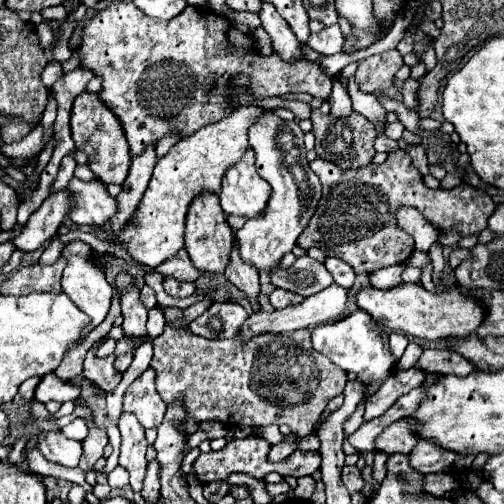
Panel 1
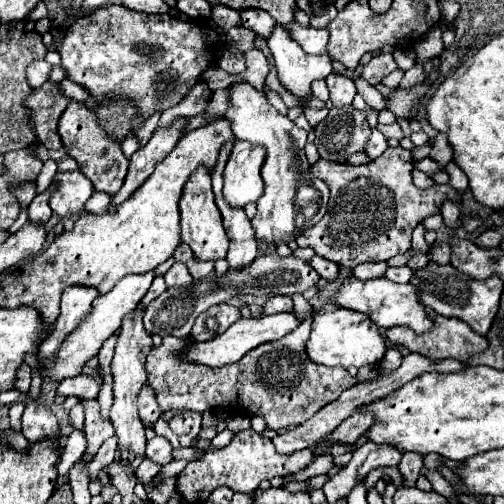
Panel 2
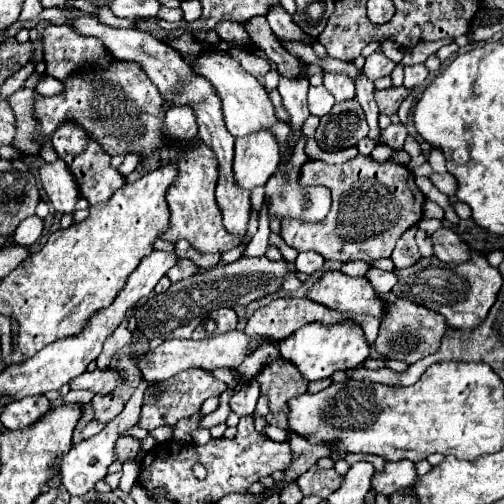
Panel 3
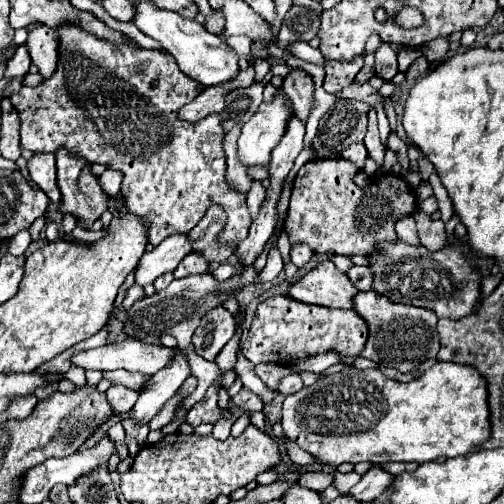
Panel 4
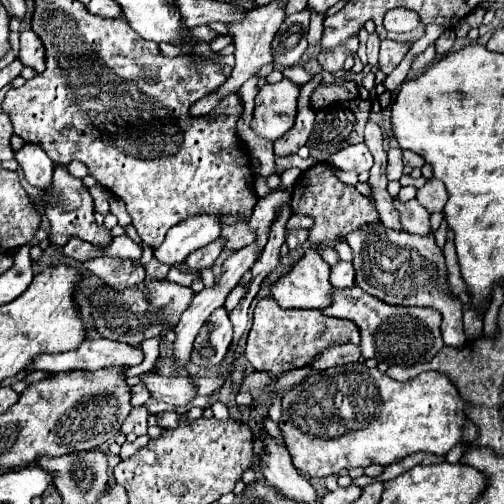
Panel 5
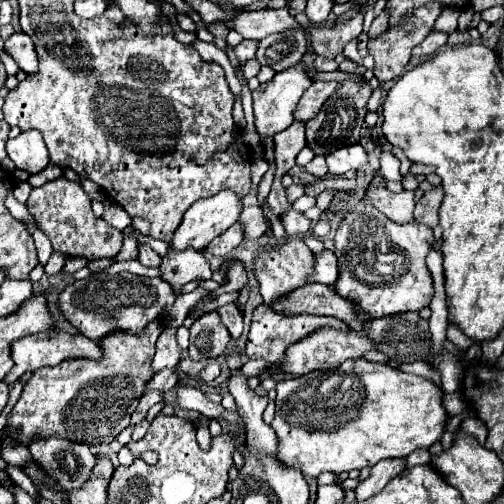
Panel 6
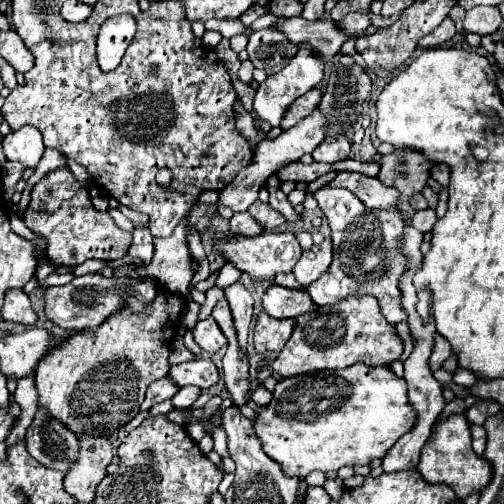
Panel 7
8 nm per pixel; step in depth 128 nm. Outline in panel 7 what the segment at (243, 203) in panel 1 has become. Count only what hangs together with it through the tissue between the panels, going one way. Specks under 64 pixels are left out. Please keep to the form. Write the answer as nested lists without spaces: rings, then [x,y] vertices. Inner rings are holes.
[[[300,48],[288,66],[284,66],[278,74],[268,76],[268,80],[260,84],[254,98],[254,112],[262,122],[268,122],[272,128],[280,126],[280,120],[284,118],[284,112],[288,112],[292,100],[306,94],[310,88],[316,88],[322,76],[324,76],[324,62],[318,56],[314,56],[310,48]]]

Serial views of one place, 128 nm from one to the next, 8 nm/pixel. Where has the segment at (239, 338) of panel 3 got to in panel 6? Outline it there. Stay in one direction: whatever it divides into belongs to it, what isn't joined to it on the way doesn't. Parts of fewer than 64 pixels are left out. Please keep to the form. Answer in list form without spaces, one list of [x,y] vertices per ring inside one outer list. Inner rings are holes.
[[[40,332],[40,334],[32,334],[32,336],[24,336],[20,340],[16,340],[12,344],[12,360],[14,360],[14,368],[6,374],[4,382],[6,384],[12,384],[14,380],[18,380],[22,374],[26,372],[36,372],[38,368],[44,368],[44,366],[56,366],[64,360],[76,360],[76,358],[86,358],[86,360],[100,360],[102,354],[102,348],[98,342],[94,340],[88,340],[86,336],[82,334],[68,334],[68,332]]]

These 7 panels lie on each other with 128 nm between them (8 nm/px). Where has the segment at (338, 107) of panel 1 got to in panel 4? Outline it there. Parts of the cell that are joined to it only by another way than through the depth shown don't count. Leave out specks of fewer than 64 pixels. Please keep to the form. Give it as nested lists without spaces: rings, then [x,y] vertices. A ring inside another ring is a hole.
[[[358,56],[350,62],[326,62],[326,78],[324,78],[324,90],[330,94],[338,94],[342,88],[350,86],[356,78],[356,74],[360,72],[364,60]]]

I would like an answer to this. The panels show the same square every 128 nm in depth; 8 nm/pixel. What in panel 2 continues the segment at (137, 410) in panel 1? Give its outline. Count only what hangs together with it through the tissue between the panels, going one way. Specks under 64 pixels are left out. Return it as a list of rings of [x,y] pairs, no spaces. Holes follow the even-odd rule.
[[[144,384],[144,388],[138,392],[138,414],[146,428],[154,426],[154,422],[162,416],[160,406],[156,404],[156,394],[152,392],[150,384]]]

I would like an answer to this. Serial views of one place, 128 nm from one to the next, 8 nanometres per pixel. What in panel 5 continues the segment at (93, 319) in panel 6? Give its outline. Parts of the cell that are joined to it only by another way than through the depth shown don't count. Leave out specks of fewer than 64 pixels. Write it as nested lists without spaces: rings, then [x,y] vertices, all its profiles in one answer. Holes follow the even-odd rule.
[[[146,278],[138,286],[128,288],[124,292],[104,288],[104,290],[98,290],[96,296],[92,296],[92,304],[96,306],[96,312],[94,312],[96,328],[108,340],[138,346],[142,340],[160,336],[166,330],[174,330],[184,308],[188,308],[188,304],[192,302],[192,296],[194,296],[192,288],[170,282],[170,280],[148,280]]]

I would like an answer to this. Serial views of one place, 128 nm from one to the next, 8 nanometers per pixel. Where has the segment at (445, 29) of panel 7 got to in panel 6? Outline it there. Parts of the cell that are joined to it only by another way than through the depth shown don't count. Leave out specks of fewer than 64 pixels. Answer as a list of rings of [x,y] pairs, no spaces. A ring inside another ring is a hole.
[[[430,32],[428,38],[412,50],[412,56],[414,58],[428,58],[434,52],[438,52],[446,44],[446,40],[448,40],[446,34],[442,34],[442,32]]]

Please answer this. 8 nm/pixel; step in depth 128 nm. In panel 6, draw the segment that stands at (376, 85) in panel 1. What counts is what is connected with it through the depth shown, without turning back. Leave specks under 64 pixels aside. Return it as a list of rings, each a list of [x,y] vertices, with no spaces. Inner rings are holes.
[[[428,4],[416,10],[406,24],[388,28],[376,40],[368,42],[368,50],[376,60],[374,76],[378,80],[394,80],[404,72],[412,48],[418,46],[430,34],[438,14],[440,6]]]

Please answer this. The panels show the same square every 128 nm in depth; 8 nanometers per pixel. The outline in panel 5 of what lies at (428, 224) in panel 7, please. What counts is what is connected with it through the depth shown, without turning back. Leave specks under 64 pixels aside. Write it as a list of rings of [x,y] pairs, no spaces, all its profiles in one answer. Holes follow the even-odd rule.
[[[432,178],[432,180],[428,180],[428,182],[418,190],[416,200],[432,214],[432,212],[442,212],[442,210],[444,210],[444,204],[446,204],[446,200],[448,200],[448,194],[446,194],[444,184]]]

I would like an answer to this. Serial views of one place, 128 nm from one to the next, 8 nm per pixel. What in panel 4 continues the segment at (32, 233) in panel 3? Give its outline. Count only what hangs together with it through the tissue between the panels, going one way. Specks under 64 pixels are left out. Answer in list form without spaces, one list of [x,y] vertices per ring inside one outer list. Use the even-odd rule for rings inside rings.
[[[24,228],[24,232],[18,232],[12,240],[8,240],[8,252],[14,256],[22,256],[26,252],[26,248],[30,246],[32,238],[30,238],[30,230]]]

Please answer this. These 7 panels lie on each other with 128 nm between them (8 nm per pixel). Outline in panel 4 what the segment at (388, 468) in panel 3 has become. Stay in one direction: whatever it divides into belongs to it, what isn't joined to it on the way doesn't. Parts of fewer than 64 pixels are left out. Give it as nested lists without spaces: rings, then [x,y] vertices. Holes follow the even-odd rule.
[[[372,464],[370,470],[362,476],[362,480],[350,488],[350,494],[364,502],[364,500],[376,500],[376,496],[380,496],[380,492],[384,492],[384,488],[388,488],[388,484],[392,484],[394,476],[390,472],[386,472],[380,464]]]

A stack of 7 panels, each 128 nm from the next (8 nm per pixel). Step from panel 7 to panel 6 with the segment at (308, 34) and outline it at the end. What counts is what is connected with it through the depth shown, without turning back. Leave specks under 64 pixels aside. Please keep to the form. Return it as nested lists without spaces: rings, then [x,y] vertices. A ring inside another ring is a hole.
[[[282,8],[282,10],[238,10],[230,20],[224,22],[228,28],[236,30],[244,38],[262,40],[268,34],[284,32],[286,28],[294,28],[296,20],[294,16]]]

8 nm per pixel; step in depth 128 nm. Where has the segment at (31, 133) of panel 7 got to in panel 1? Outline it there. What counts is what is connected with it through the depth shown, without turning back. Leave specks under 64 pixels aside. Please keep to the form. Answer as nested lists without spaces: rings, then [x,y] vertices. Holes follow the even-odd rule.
[[[72,178],[67,187],[76,196],[76,208],[68,214],[74,224],[100,228],[110,220],[112,212],[116,212],[116,198],[108,194],[102,182],[82,182]]]

